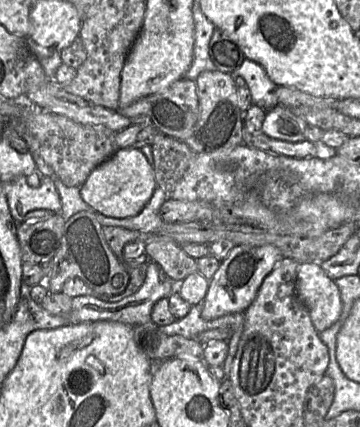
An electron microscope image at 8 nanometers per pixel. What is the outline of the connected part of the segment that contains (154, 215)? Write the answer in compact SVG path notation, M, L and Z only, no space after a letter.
M158 185L147 205L136 216L113 218L99 212L96 212L96 215L103 226L119 226L146 234L159 234L160 228L168 227L170 224L164 222L160 216L160 208L168 199L165 190Z

